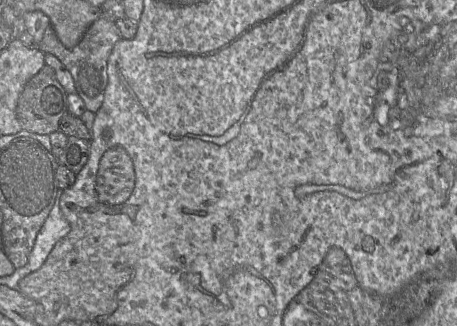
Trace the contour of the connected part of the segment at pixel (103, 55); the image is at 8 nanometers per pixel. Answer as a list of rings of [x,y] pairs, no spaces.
[[[99,17],[87,29],[82,40],[73,48],[62,45],[52,26],[45,30],[42,40],[36,45],[43,53],[57,57],[71,73],[76,94],[83,100],[88,111],[97,113],[104,100],[108,83],[107,63],[114,45],[121,39],[121,33],[115,23]]]

